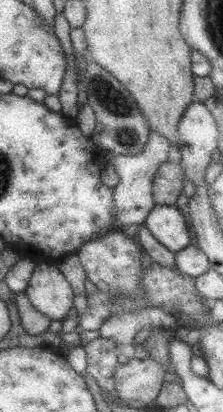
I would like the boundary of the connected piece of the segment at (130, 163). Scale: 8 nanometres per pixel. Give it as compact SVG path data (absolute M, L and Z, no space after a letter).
M150 131L150 135L144 149L134 155L115 154L107 150L106 157L109 157L108 165L115 166L120 182L113 187L116 217L119 224L126 230L138 228L149 216L150 211L157 204L153 198L153 179L160 164L165 162L170 155L171 141L158 132Z

